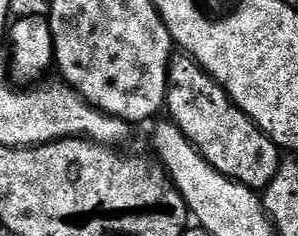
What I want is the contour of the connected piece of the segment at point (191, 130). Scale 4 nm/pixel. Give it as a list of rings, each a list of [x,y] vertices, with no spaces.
[[[178,53],[170,60],[168,85],[166,86],[165,110],[170,110],[169,118],[192,141],[192,145],[224,177],[243,183],[245,187],[265,189],[276,177],[280,162],[280,148],[250,120],[239,107],[230,100],[230,94],[219,85],[207,71],[203,71],[197,61],[185,53]]]

